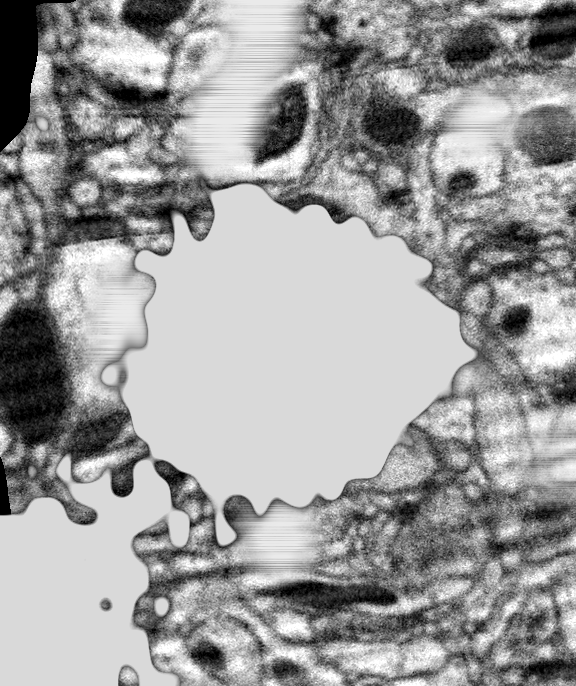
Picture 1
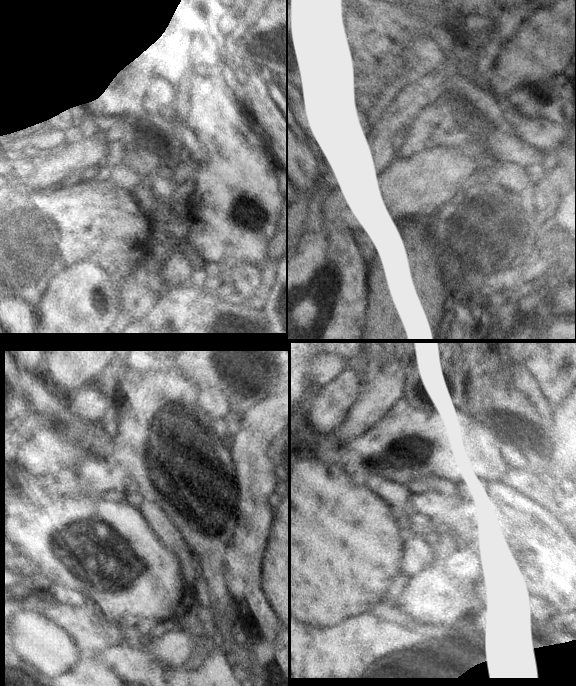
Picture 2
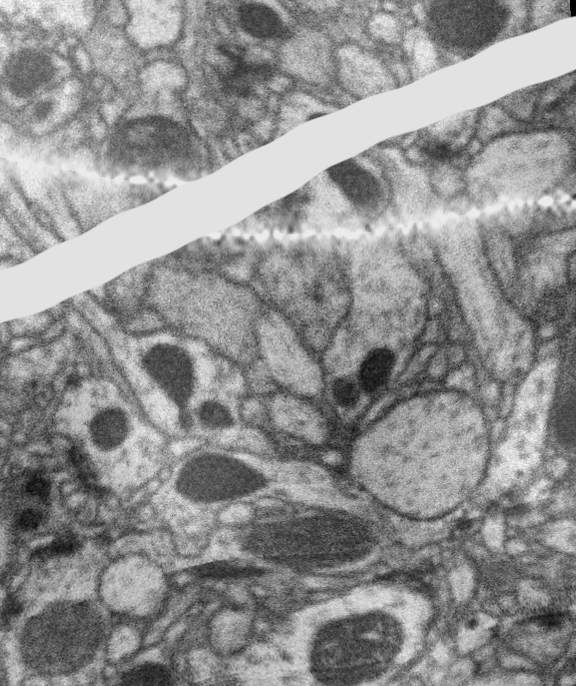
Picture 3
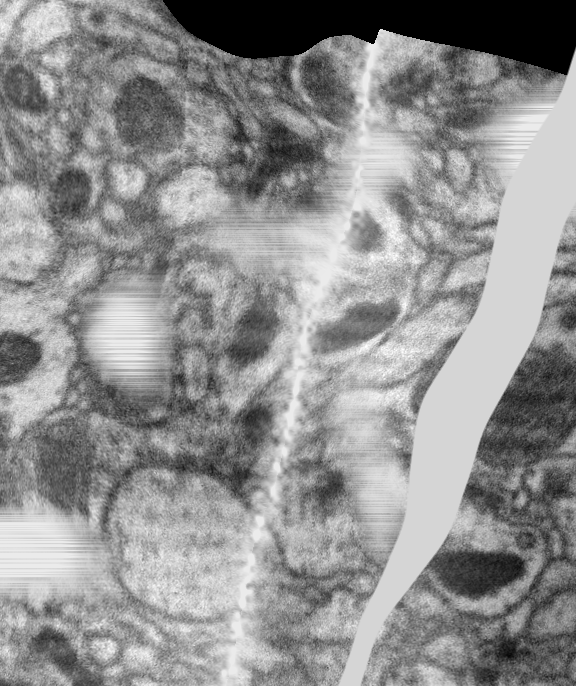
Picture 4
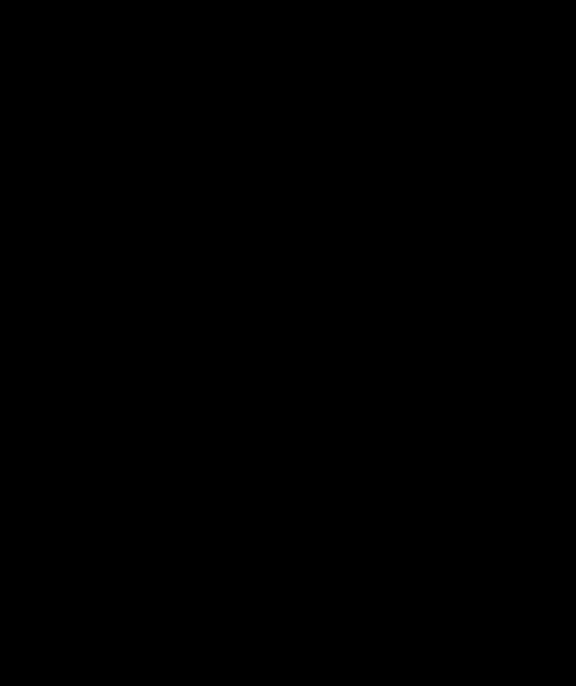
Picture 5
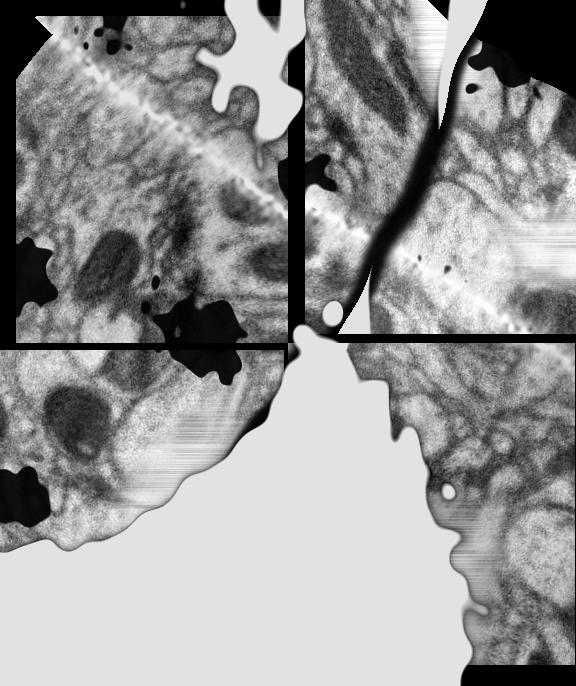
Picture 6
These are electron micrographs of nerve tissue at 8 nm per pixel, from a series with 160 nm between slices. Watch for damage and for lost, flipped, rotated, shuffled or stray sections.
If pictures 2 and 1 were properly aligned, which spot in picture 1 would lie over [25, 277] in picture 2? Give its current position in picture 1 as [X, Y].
[516, 133]

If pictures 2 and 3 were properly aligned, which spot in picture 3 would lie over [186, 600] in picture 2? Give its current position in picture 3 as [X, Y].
[421, 582]

